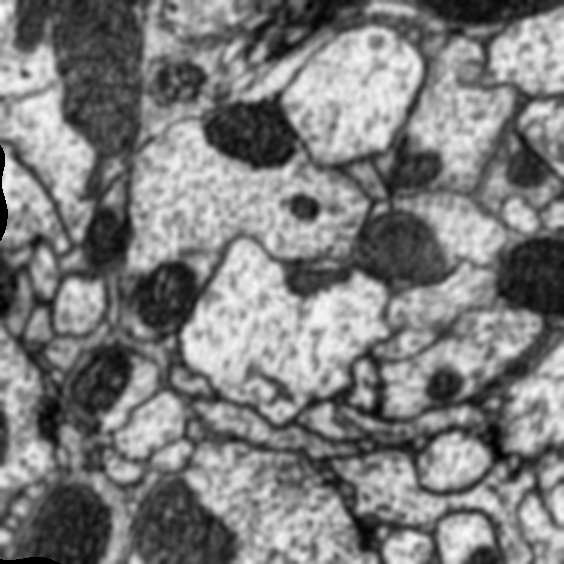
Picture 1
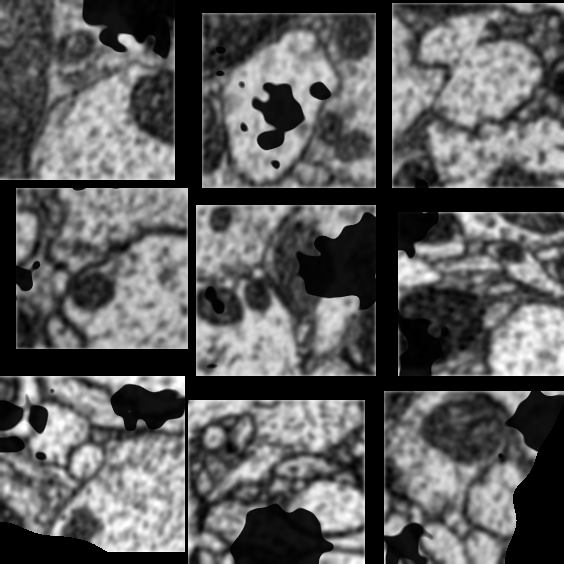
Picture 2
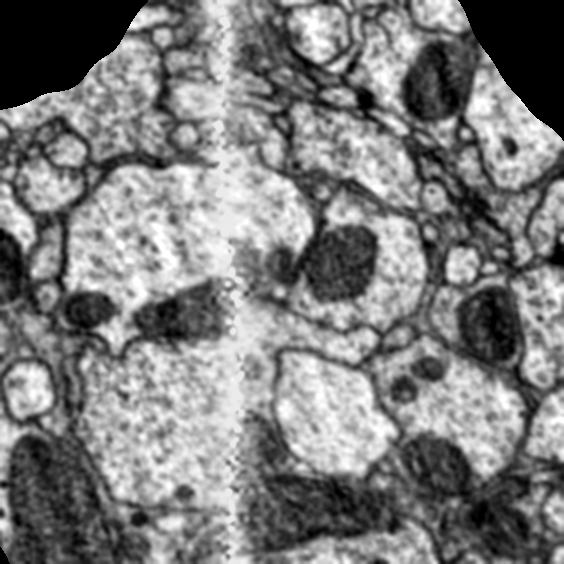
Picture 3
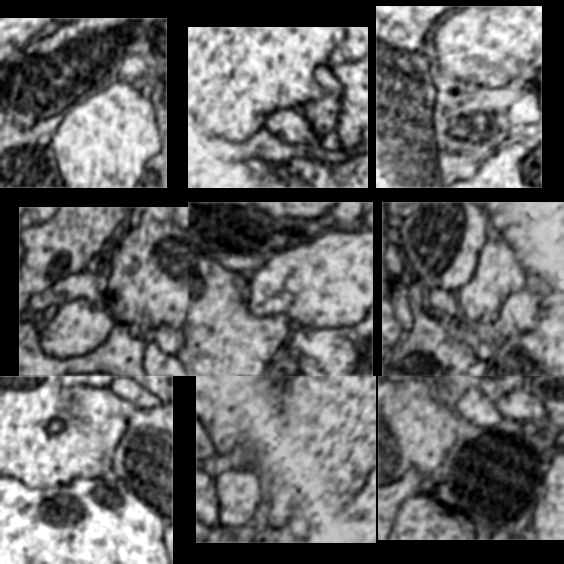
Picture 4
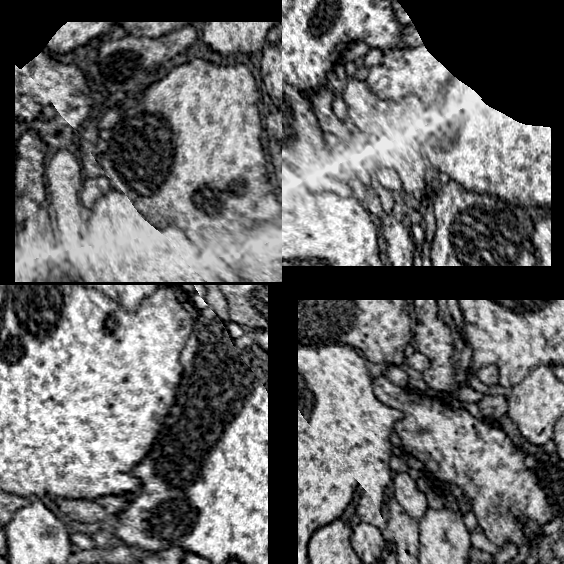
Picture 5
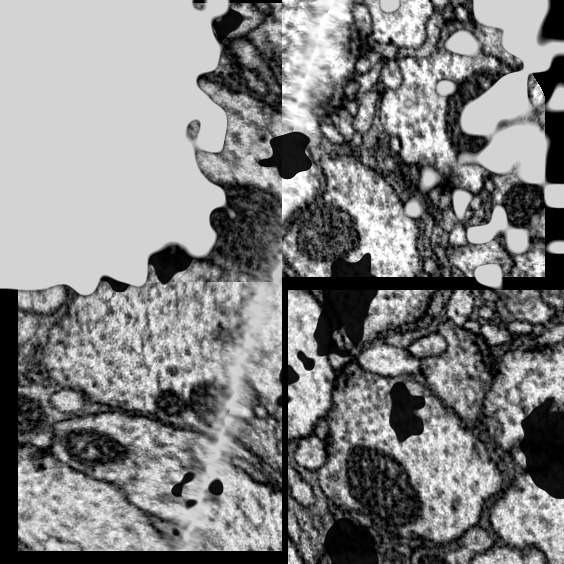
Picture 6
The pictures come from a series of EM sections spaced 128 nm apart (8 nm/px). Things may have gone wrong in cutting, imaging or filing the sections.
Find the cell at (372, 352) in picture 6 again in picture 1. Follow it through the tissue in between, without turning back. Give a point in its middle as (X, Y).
(232, 172)

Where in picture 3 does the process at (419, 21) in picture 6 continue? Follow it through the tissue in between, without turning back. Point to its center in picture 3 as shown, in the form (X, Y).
(318, 33)

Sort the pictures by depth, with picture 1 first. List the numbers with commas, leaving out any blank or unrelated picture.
1, 4, 2, 3, 5, 6

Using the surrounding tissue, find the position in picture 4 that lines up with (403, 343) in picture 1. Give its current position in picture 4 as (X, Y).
(41, 212)

